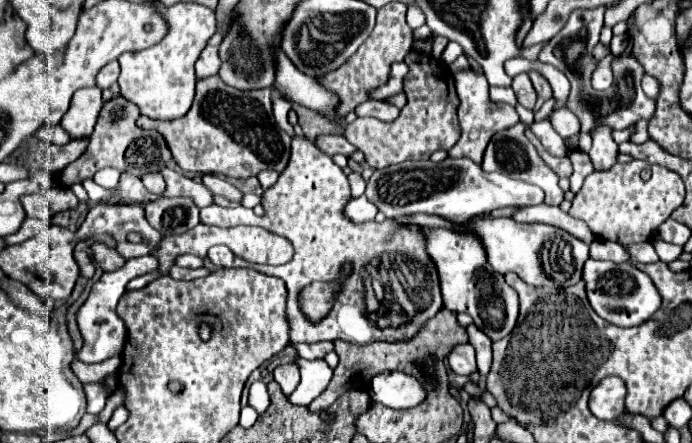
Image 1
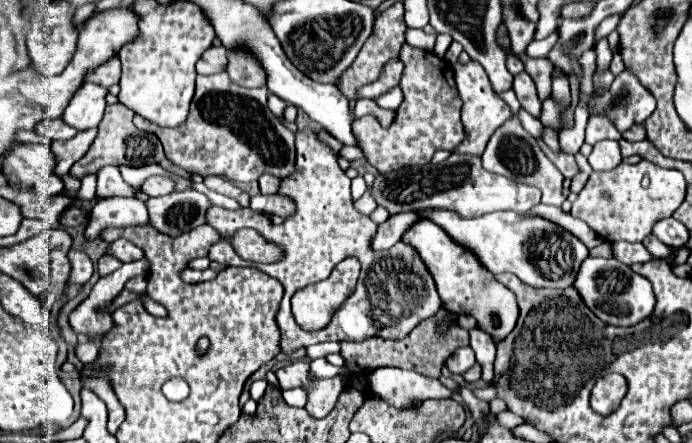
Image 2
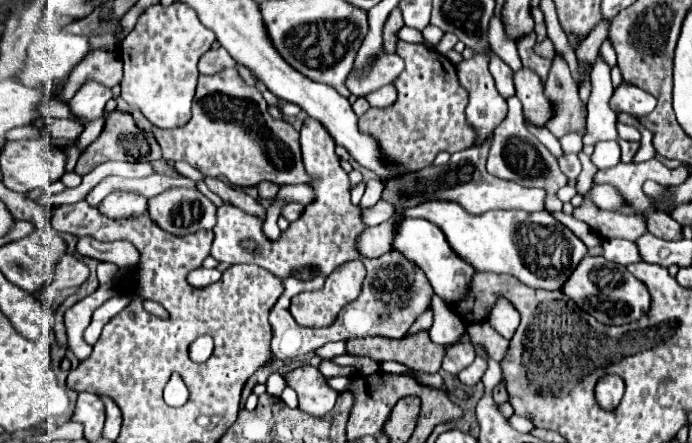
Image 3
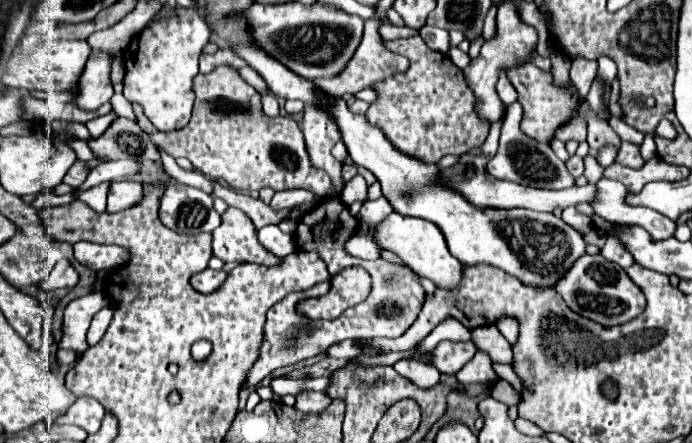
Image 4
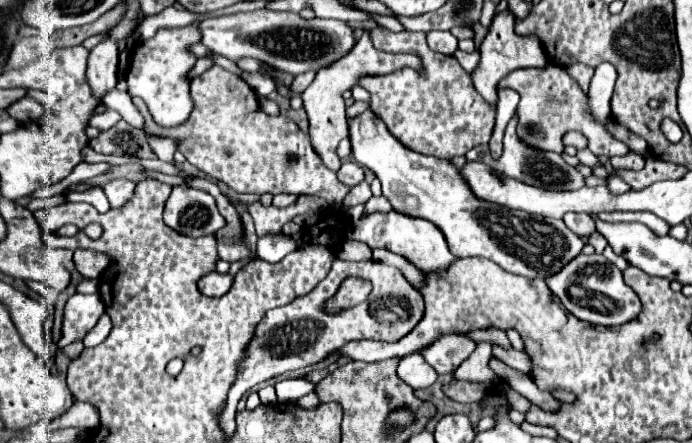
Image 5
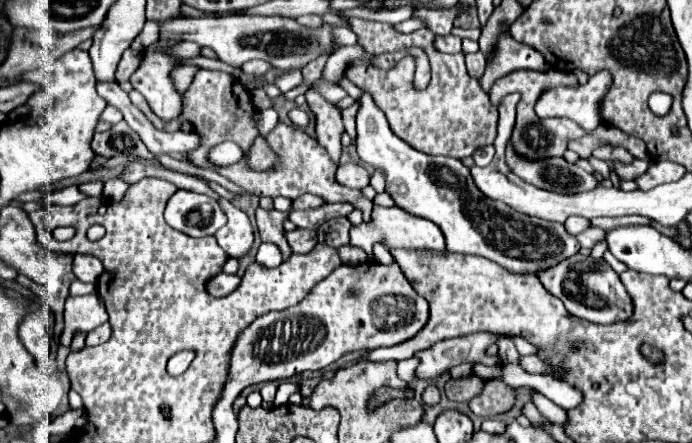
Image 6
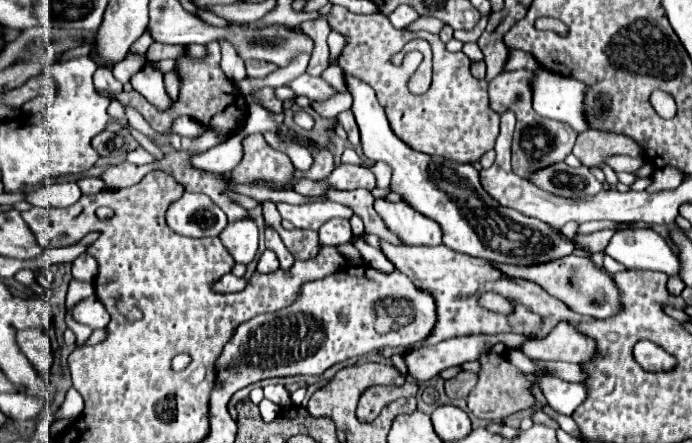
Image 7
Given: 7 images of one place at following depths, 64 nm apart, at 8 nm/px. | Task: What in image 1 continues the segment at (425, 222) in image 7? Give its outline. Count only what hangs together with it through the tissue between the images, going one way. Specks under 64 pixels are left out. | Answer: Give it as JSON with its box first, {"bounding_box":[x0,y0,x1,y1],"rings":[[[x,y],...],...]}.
{"bounding_box":[422,228,518,342],"rings":[[[422,228],[426,240],[426,252],[432,256],[440,276],[440,290],[444,308],[452,312],[466,312],[474,318],[474,324],[492,338],[492,342],[508,336],[518,320],[518,294],[504,282],[504,276],[494,272],[486,262],[486,252],[480,240],[472,234],[460,234],[448,228]]]}

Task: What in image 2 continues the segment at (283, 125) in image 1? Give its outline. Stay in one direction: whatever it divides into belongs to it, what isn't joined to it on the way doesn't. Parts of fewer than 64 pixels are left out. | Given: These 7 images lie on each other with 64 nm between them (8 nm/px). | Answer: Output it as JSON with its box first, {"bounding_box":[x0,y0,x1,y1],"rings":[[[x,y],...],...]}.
{"bounding_box":[267,93,287,120],"rings":[[[269,93],[268,95],[268,102],[267,102],[268,109],[280,120],[284,119],[284,110],[287,106],[286,102],[282,99],[278,98],[276,95]]]}

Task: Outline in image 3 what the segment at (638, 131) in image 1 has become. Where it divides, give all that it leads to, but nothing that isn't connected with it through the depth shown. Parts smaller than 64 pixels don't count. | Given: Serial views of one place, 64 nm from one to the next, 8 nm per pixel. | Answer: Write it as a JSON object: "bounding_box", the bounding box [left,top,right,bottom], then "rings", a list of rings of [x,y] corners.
{"bounding_box":[616,122,640,142],"rings":[[[616,122],[616,130],[618,130],[618,136],[622,140],[630,140],[630,142],[638,142],[640,140],[640,132],[636,126],[628,126],[628,124],[622,124],[622,122]]]}

